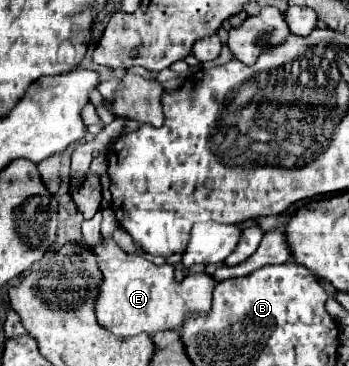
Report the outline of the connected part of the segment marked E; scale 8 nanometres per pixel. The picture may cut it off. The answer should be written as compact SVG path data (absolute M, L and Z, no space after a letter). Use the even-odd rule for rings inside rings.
M102 239L90 247L96 255L98 269L102 269L102 283L98 285L96 317L102 329L130 337L138 333L154 335L158 331L180 329L188 313L208 311L212 303L212 289L216 281L206 275L186 275L180 283L174 279L172 265L154 265L140 255L128 255L112 239Z

